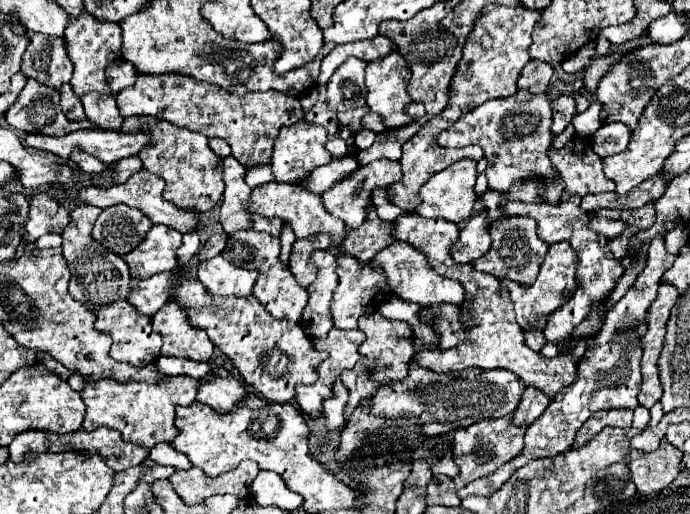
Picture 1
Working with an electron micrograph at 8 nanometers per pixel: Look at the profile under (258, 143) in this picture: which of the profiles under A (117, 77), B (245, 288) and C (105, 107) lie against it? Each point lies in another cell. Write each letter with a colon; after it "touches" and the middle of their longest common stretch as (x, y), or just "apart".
A: touches (128, 85)
B: apart
C: touches (117, 107)

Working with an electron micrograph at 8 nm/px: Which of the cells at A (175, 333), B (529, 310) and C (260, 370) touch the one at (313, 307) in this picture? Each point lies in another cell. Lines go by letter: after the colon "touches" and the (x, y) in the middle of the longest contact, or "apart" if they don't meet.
A: apart
B: apart
C: touches (303, 329)

